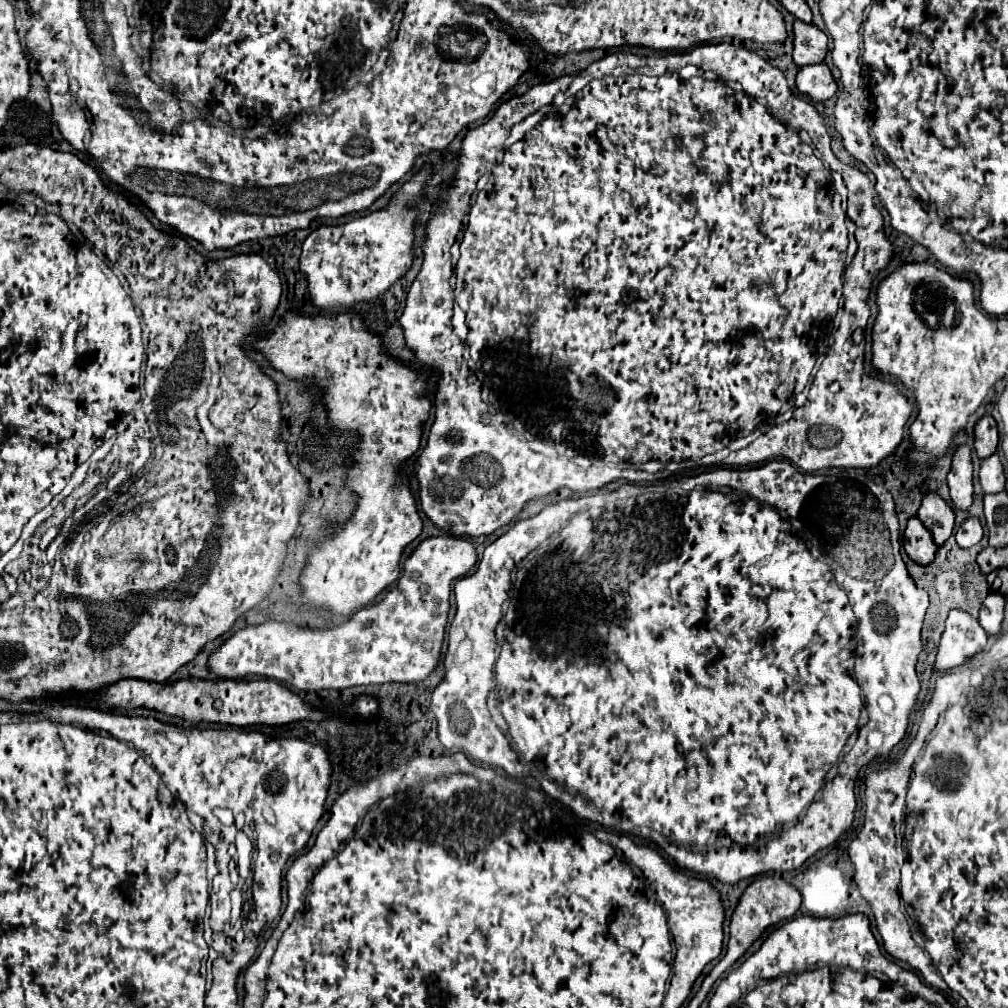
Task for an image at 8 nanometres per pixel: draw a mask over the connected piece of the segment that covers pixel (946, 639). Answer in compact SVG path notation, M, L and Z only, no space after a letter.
M952 610L946 620L946 630L942 634L938 654L936 654L936 670L948 670L964 664L978 652L986 648L988 634L980 628L978 620L972 618L964 610Z

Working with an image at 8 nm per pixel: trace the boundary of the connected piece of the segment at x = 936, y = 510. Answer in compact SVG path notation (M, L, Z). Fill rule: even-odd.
M928 492L922 498L916 516L930 530L930 534L938 546L942 546L948 540L948 536L952 534L954 512L936 492Z

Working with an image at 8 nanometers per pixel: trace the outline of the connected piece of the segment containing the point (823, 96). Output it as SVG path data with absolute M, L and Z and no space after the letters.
M824 62L800 68L796 74L796 88L812 100L828 100L838 90L834 76Z

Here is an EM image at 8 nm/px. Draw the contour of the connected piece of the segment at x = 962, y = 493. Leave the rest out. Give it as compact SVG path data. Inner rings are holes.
M966 444L958 446L952 456L948 486L954 506L960 510L968 510L972 504L972 460L970 460L970 448Z

